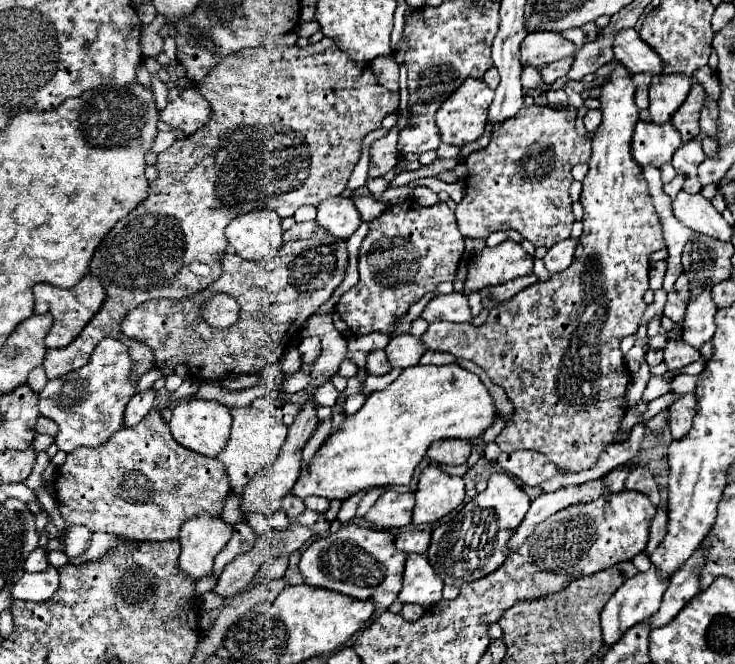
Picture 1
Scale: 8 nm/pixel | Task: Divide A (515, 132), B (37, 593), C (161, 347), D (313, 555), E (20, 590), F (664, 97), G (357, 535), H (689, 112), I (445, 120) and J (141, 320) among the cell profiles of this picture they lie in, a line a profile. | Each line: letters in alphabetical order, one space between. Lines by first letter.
A
B E
C J
D G
F
H
I

